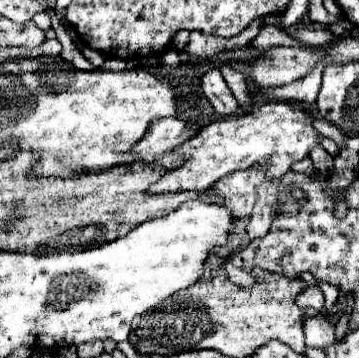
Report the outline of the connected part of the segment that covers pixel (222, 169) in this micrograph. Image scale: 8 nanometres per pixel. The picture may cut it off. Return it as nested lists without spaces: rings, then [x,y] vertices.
[[[265,103],[249,113],[217,119],[183,145],[183,165],[165,173],[157,183],[149,187],[149,195],[181,193],[181,191],[207,191],[217,179],[255,165],[267,167],[267,177],[279,179],[291,169],[293,161],[309,155],[309,149],[319,143],[319,133],[311,125],[311,115],[297,103]]]

